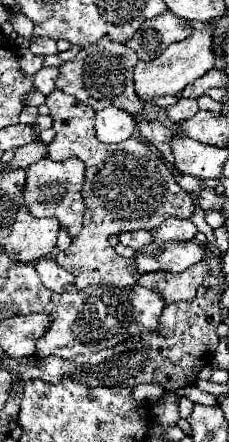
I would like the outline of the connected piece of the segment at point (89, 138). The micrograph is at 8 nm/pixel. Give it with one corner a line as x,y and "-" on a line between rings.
55,89
47,101
51,109
55,139
49,145
49,157
57,161
57,155
77,157
85,161
85,183
83,183
83,201
85,217
81,233
71,241
65,251
57,253
57,263
65,267
75,277
77,287
87,285
115,285
127,287
139,279
133,259
123,259
109,245
109,235
137,229
159,227
169,217
191,217
193,203
187,193
177,185
169,165
155,145
141,139
129,137
127,141
107,145
97,141
93,129
95,109
83,105
71,95
65,95
61,89

